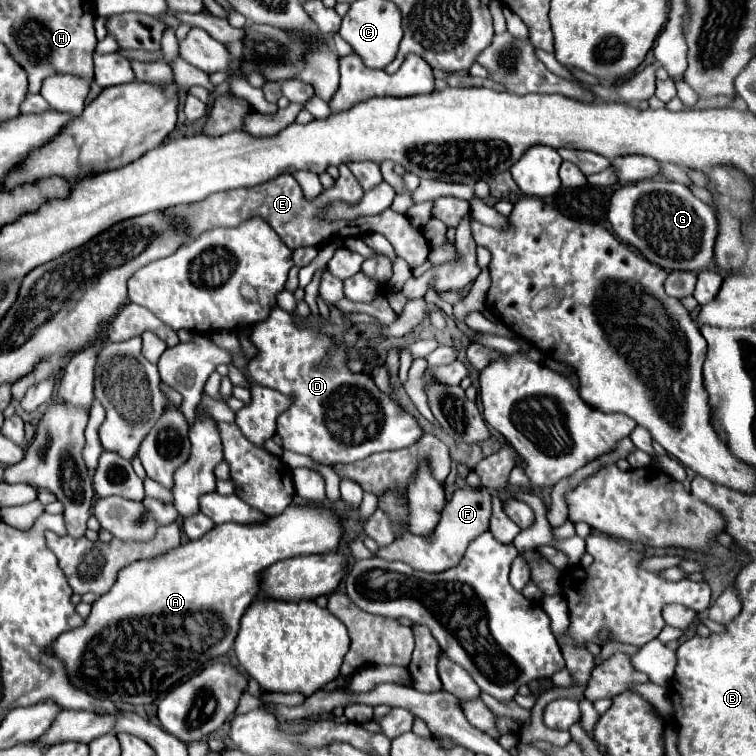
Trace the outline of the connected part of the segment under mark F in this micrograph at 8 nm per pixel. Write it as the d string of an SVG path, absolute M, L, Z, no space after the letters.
M482 488L482 490L456 490L442 512L436 532L430 538L422 538L412 532L406 532L400 538L396 538L390 546L378 548L376 556L386 558L386 560L402 560L402 562L414 566L414 570L424 570L424 572L442 572L446 568L456 566L462 560L462 554L466 552L468 544L474 538L478 538L482 532L488 530L490 512L492 512L490 498L492 496L486 488Z

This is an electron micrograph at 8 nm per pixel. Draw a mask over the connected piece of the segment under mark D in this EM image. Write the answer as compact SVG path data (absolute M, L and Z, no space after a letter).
M274 306L266 320L254 324L250 340L260 350L260 354L248 362L246 376L250 376L254 384L294 396L294 404L278 418L276 428L276 432L284 440L286 450L296 454L308 454L316 462L326 466L336 462L348 464L368 458L374 452L406 448L424 434L420 422L408 410L404 410L404 406L400 406L388 394L384 394L368 374L352 374L346 368L346 352L336 348L332 344L332 338L312 328L296 324L292 316L280 306Z

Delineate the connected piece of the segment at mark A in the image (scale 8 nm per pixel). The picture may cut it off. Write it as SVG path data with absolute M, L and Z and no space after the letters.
M288 506L282 516L274 516L264 524L252 526L230 522L214 526L198 540L190 540L160 556L138 560L122 568L110 592L92 604L92 612L84 624L60 634L58 640L46 648L46 654L64 662L70 682L94 698L132 706L152 704L176 682L198 672L208 660L214 660L232 648L240 618L256 598L260 572L264 568L278 560L336 550L340 536L342 528L334 512L308 506Z

